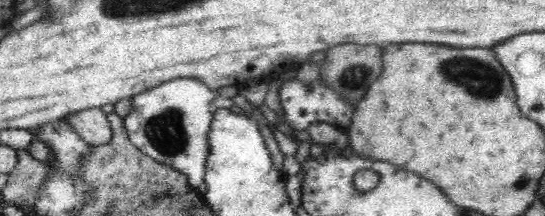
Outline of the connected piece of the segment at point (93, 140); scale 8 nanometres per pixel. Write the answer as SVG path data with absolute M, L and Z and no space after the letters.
M100 107L70 113L66 119L76 134L90 146L102 146L111 141L111 124Z

